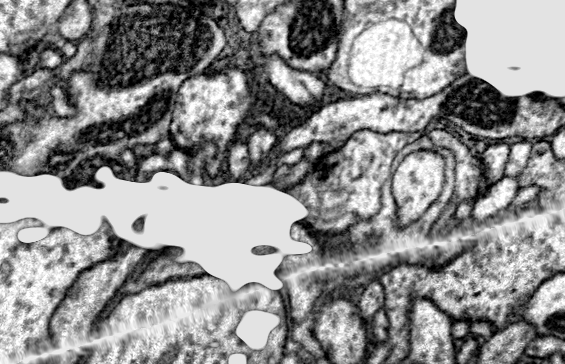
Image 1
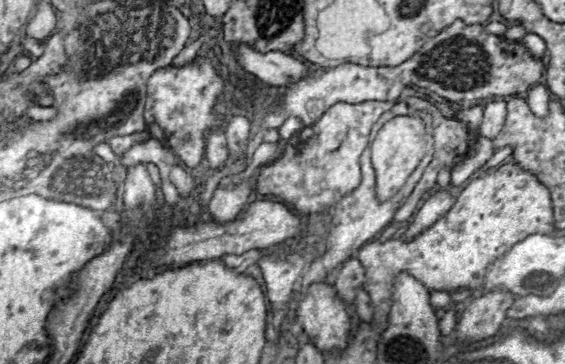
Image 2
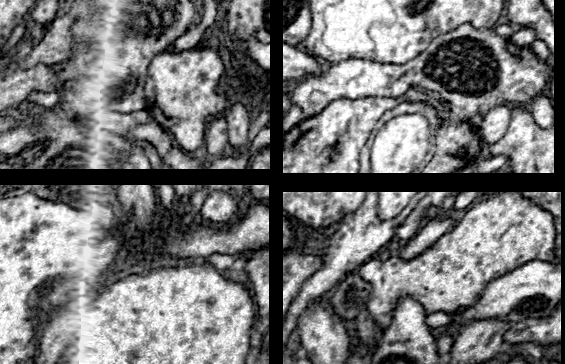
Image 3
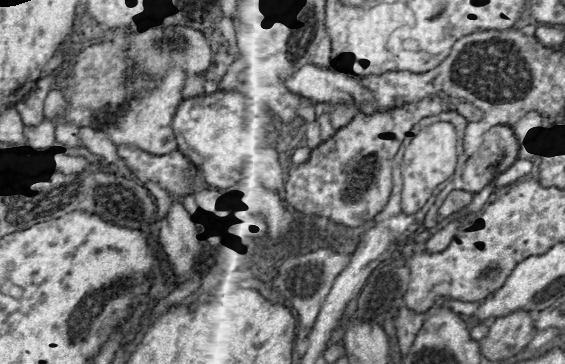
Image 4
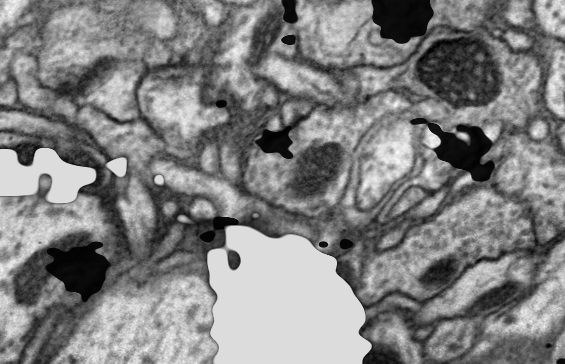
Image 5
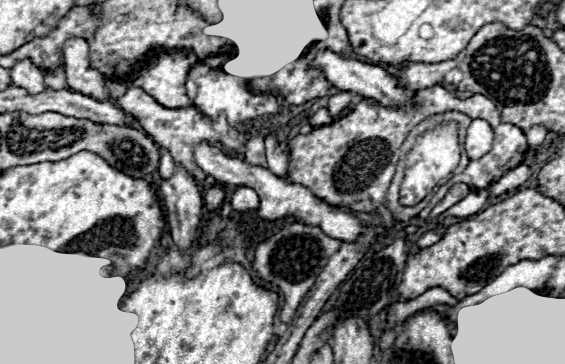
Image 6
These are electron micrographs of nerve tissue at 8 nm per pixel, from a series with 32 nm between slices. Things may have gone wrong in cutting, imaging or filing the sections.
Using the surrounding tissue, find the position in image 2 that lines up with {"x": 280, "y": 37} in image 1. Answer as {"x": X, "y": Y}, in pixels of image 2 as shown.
{"x": 246, "y": 18}

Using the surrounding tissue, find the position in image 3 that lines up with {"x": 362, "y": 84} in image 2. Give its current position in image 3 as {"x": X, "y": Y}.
{"x": 366, "y": 81}

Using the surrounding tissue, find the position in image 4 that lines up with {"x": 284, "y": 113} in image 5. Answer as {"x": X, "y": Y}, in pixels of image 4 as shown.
{"x": 322, "y": 125}

